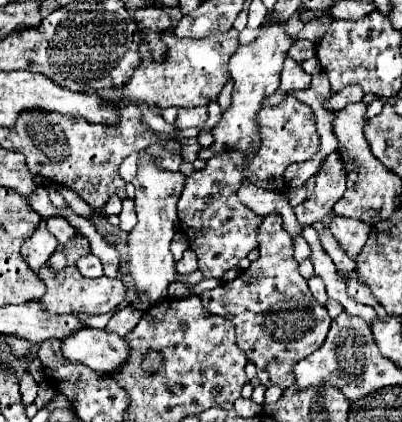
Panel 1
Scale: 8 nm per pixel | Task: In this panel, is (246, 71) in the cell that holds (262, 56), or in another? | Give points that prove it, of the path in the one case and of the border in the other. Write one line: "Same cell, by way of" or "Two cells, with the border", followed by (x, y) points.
Same cell, by way of (253, 62)

